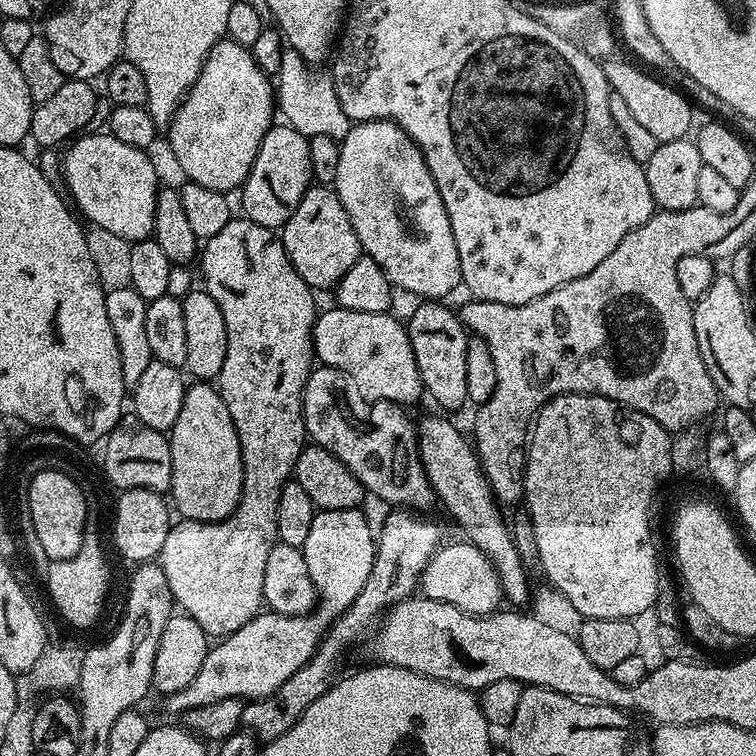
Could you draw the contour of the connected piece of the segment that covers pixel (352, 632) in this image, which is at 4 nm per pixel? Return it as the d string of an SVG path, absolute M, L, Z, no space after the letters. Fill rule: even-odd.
M392 510L384 520L384 525L378 528L376 540L376 561L370 570L370 578L366 578L366 586L362 586L362 594L354 598L354 602L342 613L339 620L328 629L319 648L316 649L308 664L302 666L274 694L263 696L260 700L247 701L242 710L241 725L256 737L257 741L267 742L285 736L294 726L298 718L322 694L327 692L333 683L332 671L336 668L336 659L340 651L375 618L379 617L397 600L409 599L417 591L418 581L428 559L436 552L441 543L436 528L428 520L415 520L413 513L408 510ZM381 611L381 612L380 612ZM380 612L380 613L379 613Z

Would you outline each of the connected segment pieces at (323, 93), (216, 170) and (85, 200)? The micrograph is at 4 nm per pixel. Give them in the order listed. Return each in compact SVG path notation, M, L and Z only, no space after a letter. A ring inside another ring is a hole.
M285 49L282 53L281 66L276 78L276 106L283 114L281 116L293 128L296 128L302 135L309 138L313 136L332 136L338 141L343 141L352 125L352 121L341 108L338 102L337 91L334 90L332 77L329 73L318 74L308 72L304 67L303 59L291 49Z
M231 38L218 41L210 50L197 80L192 83L181 103L176 105L176 113L166 131L177 166L188 175L185 177L191 183L232 194L235 188L237 191L243 185L254 166L262 138L273 127L272 112L274 114L273 81L256 64L251 51Z
M107 134L88 135L73 139L64 156L64 180L76 199L79 215L89 225L110 230L110 234L118 234L118 238L126 238L129 242L149 239L158 191L156 168L149 153L142 148L126 146L126 142L118 142L118 138Z

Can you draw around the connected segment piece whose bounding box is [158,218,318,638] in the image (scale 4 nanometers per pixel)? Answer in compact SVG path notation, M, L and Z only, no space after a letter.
M233 218L223 230L218 230L214 238L203 241L202 259L199 261L200 268L204 271L203 291L218 302L218 310L222 310L222 318L226 318L226 362L222 362L222 370L218 377L218 391L222 402L226 402L226 410L230 410L230 418L234 422L234 430L238 434L238 442L242 450L242 466L244 467L244 485L238 506L232 513L213 524L198 522L197 520L181 519L180 524L173 523L166 534L166 542L162 542L162 550L158 557L158 567L166 574L166 582L172 591L173 601L182 607L183 615L194 618L198 626L208 633L212 638L223 638L232 632L237 632L246 622L250 622L261 611L265 603L263 596L263 574L265 573L266 558L270 555L270 550L278 543L276 535L276 515L278 514L278 498L282 494L284 485L289 483L290 477L295 473L298 454L306 447L306 433L304 431L304 387L308 381L314 367L314 347L312 345L312 328L316 325L318 307L313 289L294 270L290 258L286 254L284 244L280 241L279 235L273 229L256 224L247 218Z

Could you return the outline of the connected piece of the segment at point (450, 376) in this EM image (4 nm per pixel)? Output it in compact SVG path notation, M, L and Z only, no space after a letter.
M420 302L412 312L412 317L406 320L408 336L412 339L414 358L418 362L418 372L424 383L425 393L433 396L444 408L456 408L468 400L466 394L466 350L470 339L463 320L455 311L451 312L444 302Z

